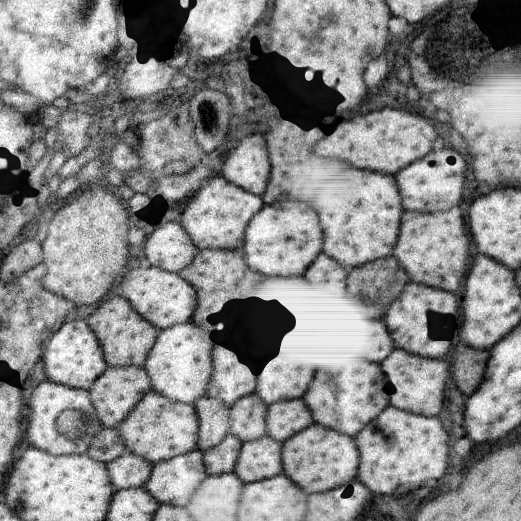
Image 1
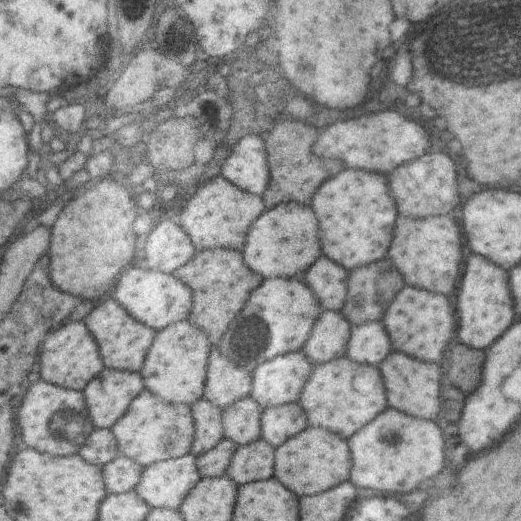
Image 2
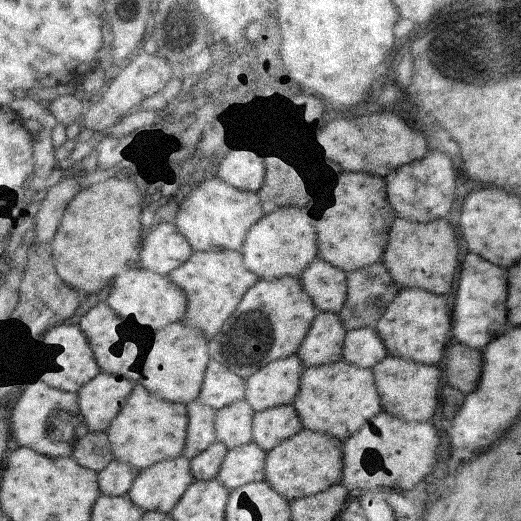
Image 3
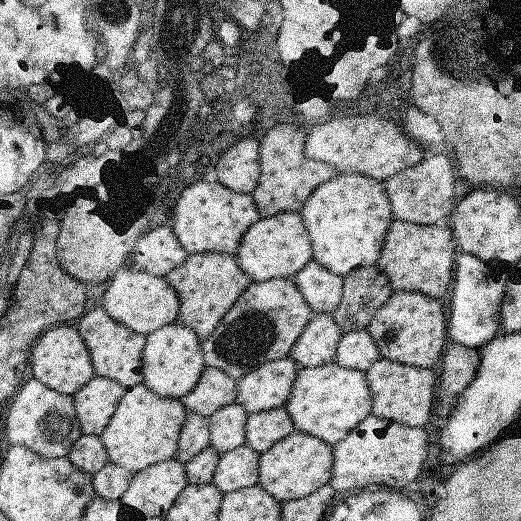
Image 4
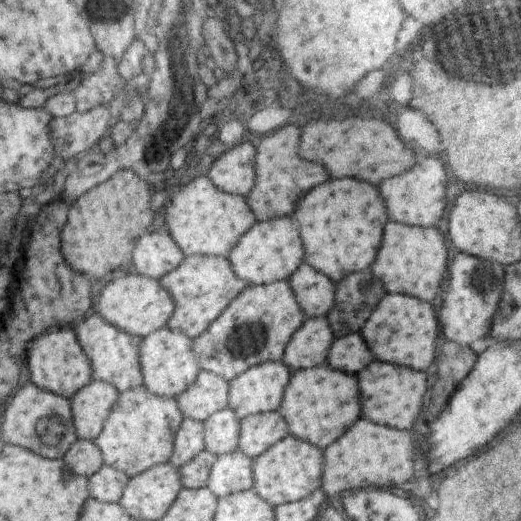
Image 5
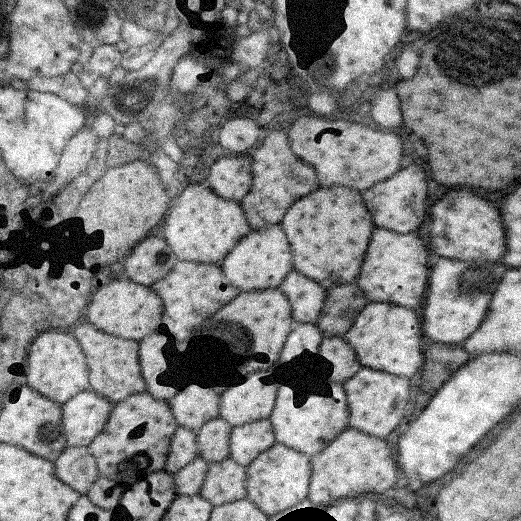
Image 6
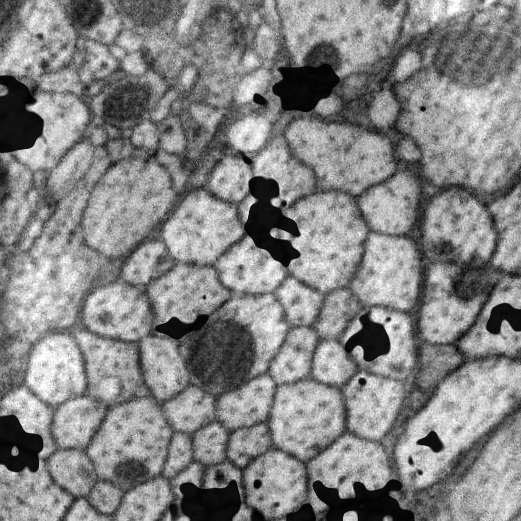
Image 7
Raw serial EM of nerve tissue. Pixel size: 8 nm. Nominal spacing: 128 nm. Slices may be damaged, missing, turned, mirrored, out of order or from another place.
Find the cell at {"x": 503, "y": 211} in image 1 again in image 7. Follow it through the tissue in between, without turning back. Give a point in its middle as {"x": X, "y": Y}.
{"x": 457, "y": 228}

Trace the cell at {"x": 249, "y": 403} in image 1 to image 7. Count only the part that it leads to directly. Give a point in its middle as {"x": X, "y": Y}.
{"x": 210, "y": 444}

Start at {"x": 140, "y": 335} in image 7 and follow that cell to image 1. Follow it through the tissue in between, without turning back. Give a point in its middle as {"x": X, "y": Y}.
{"x": 163, "y": 297}

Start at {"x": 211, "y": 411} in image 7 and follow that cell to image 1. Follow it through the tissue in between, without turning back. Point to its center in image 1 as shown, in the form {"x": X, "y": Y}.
{"x": 235, "y": 377}

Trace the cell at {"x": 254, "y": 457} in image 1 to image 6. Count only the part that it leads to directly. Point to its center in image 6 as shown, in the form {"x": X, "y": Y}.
{"x": 226, "y": 483}

